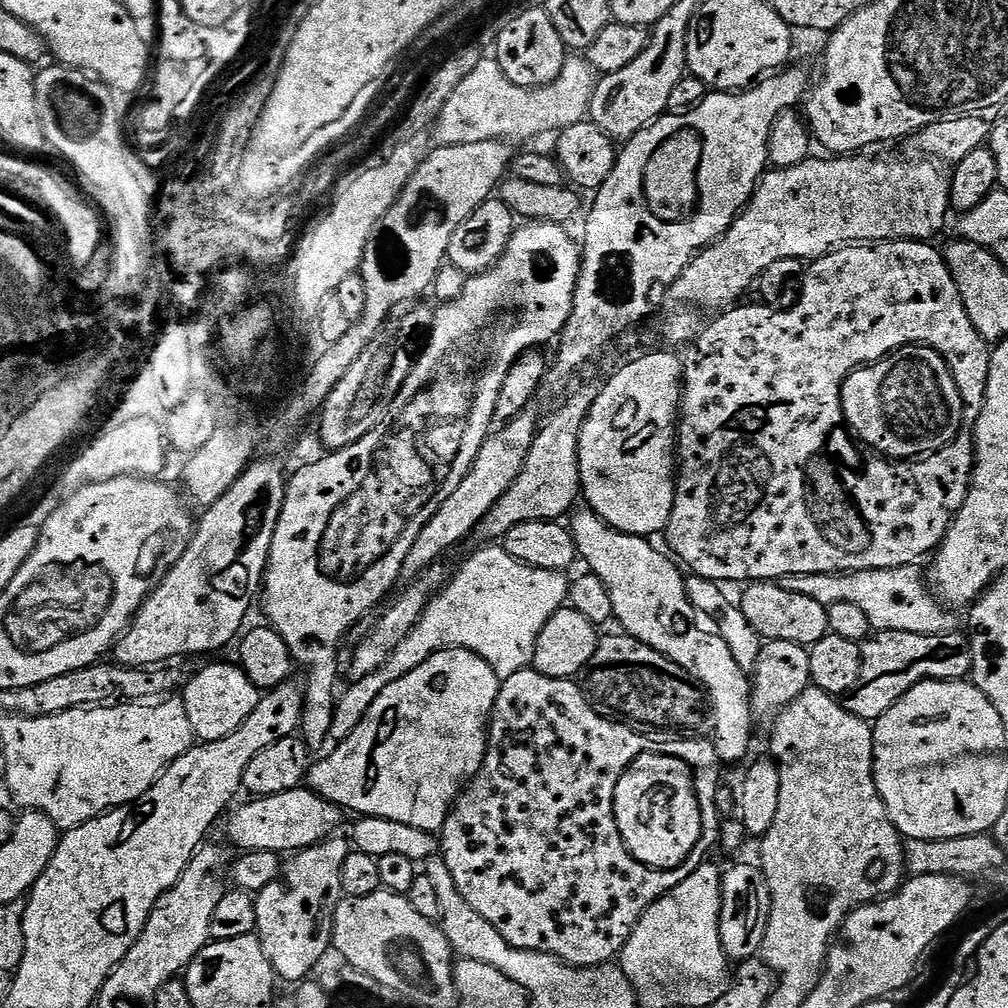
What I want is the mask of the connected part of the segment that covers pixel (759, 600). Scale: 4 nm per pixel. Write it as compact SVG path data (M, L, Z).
M752 582L745 588L748 589L738 596L740 609L742 614L746 614L746 622L750 622L750 626L754 626L756 633L765 641L781 640L811 646L829 635L828 610L822 602L814 602L814 598L806 598L806 594L794 594L794 590L786 590L779 582Z

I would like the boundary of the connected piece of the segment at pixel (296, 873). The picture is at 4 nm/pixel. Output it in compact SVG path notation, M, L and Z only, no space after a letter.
M333 834L320 844L304 848L287 861L279 880L255 893L256 931L262 950L281 981L304 982L313 975L318 960L333 945L332 927L336 908L344 896L342 862L346 862L350 844Z

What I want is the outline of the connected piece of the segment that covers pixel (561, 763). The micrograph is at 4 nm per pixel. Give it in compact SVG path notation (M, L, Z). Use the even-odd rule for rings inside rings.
M529 666L518 674L510 674L510 678L500 681L498 698L492 707L492 718L488 725L488 749L484 752L484 764L480 771L468 781L463 792L456 798L451 812L448 813L446 822L438 836L438 848L442 853L442 859L450 870L450 878L454 878L454 886L458 886L458 894L510 942L510 946L522 950L534 950L535 952L548 952L559 960L565 960L576 968L597 968L600 964L607 964L619 957L620 951L626 946L634 926L642 918L642 914L660 896L665 896L678 882L690 878L698 866L705 863L708 851L718 844L722 816L716 813L716 791L720 788L720 768L722 761L716 753L715 743L708 738L653 738L626 724L618 724L599 716L590 706L590 702L584 696L583 687L575 679L559 680L550 678L546 674L537 672ZM650 760L659 760L663 765L673 764L676 768L682 768L683 779L694 785L696 791L696 809L700 825L694 830L695 845L689 852L678 856L678 862L673 865L660 866L647 863L640 859L636 850L633 837L622 830L618 830L618 822L615 814L622 806L622 795L626 785L637 773L636 767L647 763Z

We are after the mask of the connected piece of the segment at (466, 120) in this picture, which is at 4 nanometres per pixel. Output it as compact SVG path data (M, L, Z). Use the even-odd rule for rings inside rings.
M482 58L458 90L450 94L446 106L442 106L440 117L434 125L437 145L469 144L487 140L532 140L535 136L555 133L561 128L574 126L589 115L592 95L598 83L597 73L592 71L587 59L565 59L562 74L554 82L541 88L514 86L498 66L495 58Z

